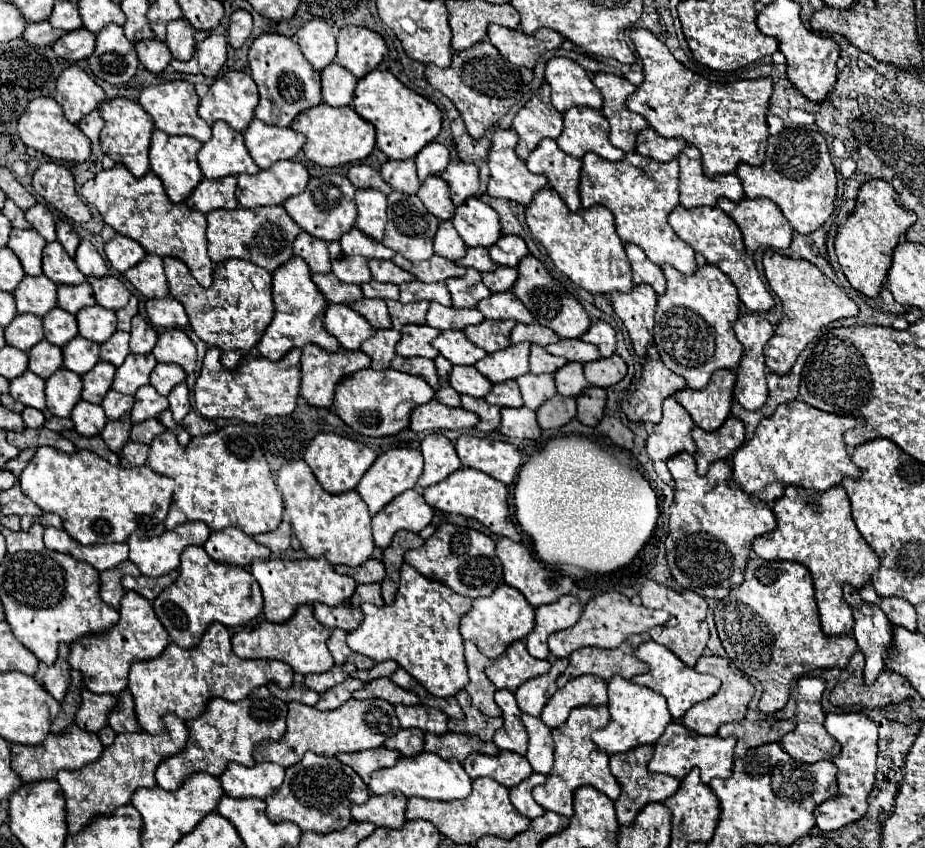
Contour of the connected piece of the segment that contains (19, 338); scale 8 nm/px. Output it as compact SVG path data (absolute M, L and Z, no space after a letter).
M17 314L13 322L5 328L5 340L9 346L19 348L27 352L37 342L41 342L43 336L43 322L39 316L33 314Z

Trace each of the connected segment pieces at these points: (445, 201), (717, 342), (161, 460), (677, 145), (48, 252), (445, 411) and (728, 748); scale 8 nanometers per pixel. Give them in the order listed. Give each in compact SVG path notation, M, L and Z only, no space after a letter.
M429 176L429 178L421 184L417 196L419 196L421 202L425 204L425 208L427 208L433 216L437 216L439 220L451 220L451 218L453 218L455 206L453 206L453 202L451 202L451 198L449 198L449 188L447 188L447 184L445 184L443 178L439 178L439 176Z
M669 264L661 270L667 278L667 292L657 298L653 328L655 346L665 366L683 376L689 388L705 388L715 370L737 368L743 356L743 346L733 332L733 324L739 318L737 290L733 282L711 264L697 268L691 276L681 274Z
M237 424L193 438L185 448L177 442L173 432L165 430L151 442L149 466L177 482L171 510L165 520L167 530L183 522L201 520L211 530L223 530L233 524L245 534L255 536L275 530L281 522L283 498L271 478L269 464L255 436L247 434Z
M647 126L637 136L635 152L641 156L649 156L657 162L669 162L679 156L685 144L687 142L683 138L663 138L651 126Z
M51 242L43 250L43 274L55 284L83 284L85 276L59 242Z
M435 398L429 404L421 404L411 414L411 430L425 432L425 430L461 430L473 428L479 422L479 416L467 412L463 408L449 408Z
M671 722L667 730L661 734L661 738L655 742L655 754L649 762L651 772L669 774L679 780L683 780L691 768L701 770L701 780L707 784L713 778L729 778L733 770L733 748L737 744L737 738L719 738L719 736L699 736L693 730L685 728L681 722Z

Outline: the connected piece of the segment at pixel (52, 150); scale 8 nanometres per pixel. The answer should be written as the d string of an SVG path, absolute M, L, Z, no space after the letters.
M35 98L27 104L23 116L19 118L19 136L25 146L35 148L49 158L65 160L65 162L85 162L91 154L89 138L79 130L79 126L71 124L65 116L61 106L53 98Z

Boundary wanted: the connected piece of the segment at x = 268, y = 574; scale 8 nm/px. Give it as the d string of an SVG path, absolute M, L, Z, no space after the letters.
M267 558L257 560L249 566L251 574L255 576L257 584L263 592L263 614L269 622L285 622L293 616L295 608L299 604L313 604L323 602L329 606L339 606L343 600L347 600L355 588L357 582L349 576L341 576L333 570L333 566L325 558L305 558L305 560L287 560L287 558Z

